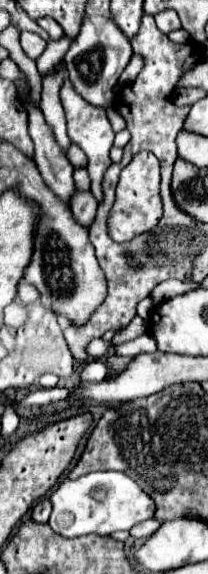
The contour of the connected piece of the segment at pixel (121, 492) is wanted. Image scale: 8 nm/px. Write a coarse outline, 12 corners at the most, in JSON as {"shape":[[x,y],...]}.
{"shape":[[122,472],[66,478],[50,528],[110,536],[154,518],[152,498]]}

